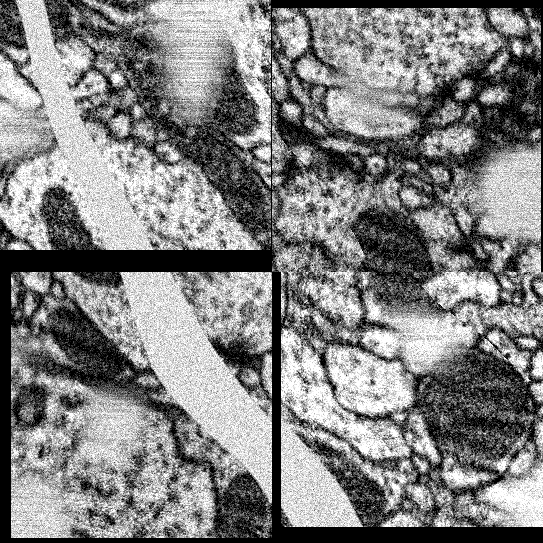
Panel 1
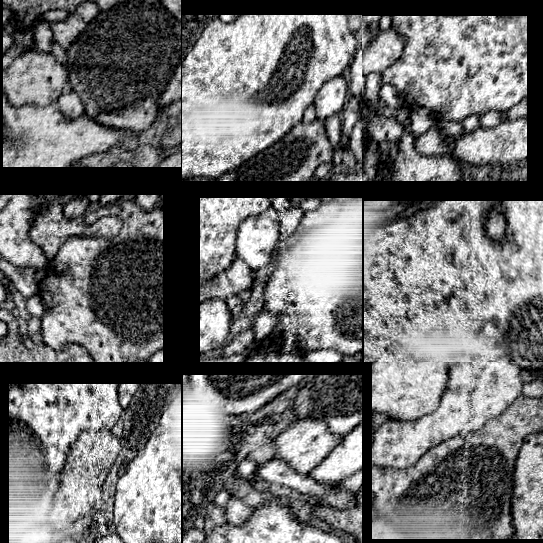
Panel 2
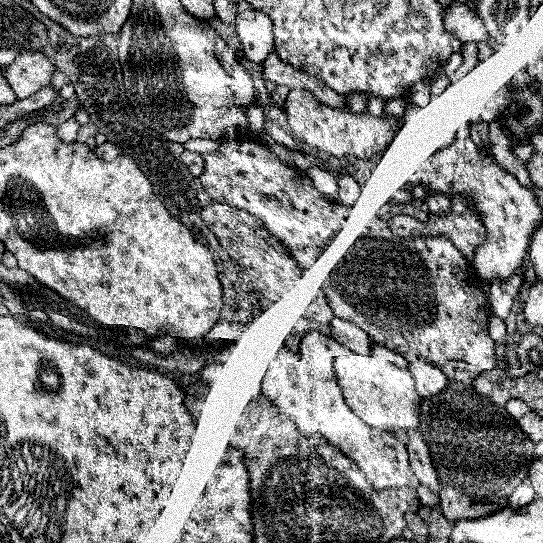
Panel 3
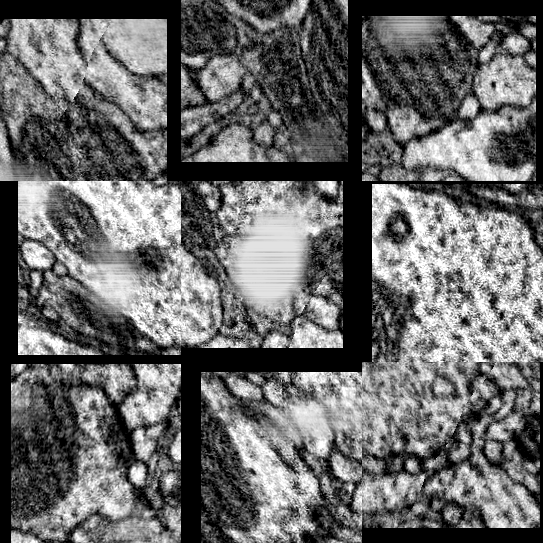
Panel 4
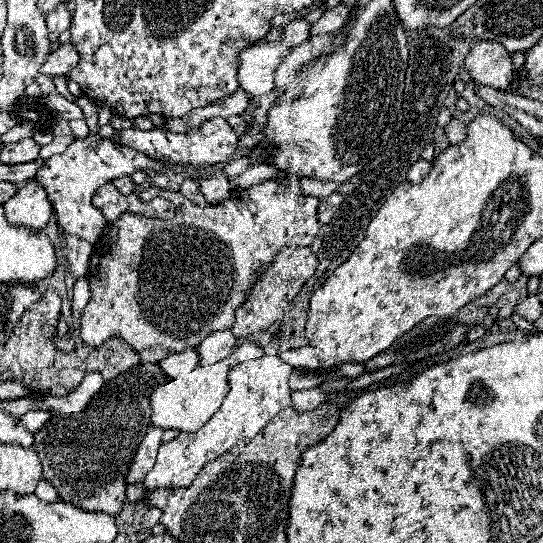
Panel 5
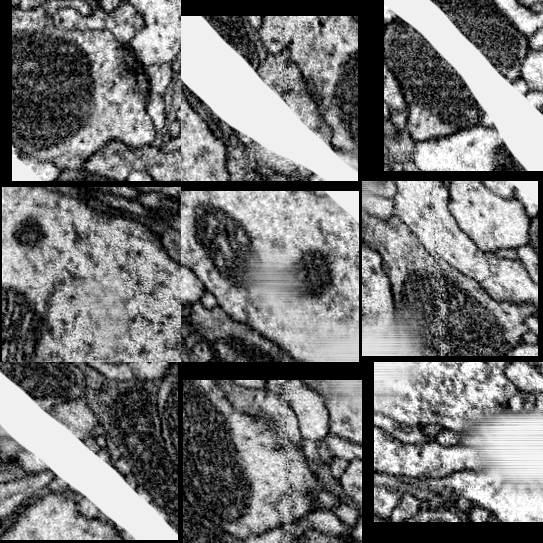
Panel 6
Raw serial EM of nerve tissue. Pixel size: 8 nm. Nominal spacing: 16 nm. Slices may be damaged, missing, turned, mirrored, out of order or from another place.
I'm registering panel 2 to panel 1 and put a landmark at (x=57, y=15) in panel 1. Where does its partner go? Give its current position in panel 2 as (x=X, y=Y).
(x=328, y=393)

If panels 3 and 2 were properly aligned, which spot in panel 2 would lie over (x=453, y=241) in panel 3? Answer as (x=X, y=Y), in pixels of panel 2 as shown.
(x=63, y=242)

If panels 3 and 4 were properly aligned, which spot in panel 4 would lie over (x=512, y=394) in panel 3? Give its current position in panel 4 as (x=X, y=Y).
(x=113, y=539)

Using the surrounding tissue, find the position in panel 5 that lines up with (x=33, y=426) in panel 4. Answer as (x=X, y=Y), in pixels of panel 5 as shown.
(x=182, y=257)

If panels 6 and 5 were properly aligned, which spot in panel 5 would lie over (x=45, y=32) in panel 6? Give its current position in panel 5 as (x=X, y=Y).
(x=182, y=223)

